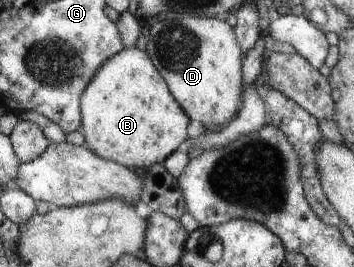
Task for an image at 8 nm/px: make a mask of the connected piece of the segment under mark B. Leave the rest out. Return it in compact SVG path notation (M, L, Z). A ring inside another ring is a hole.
M137 47L124 48L109 58L92 78L93 83L88 83L89 91L85 91L85 99L80 99L80 111L85 111L85 123L80 123L85 133L82 145L86 148L106 160L142 172L153 164L161 163L187 139L188 114L171 95L163 76L147 52Z

